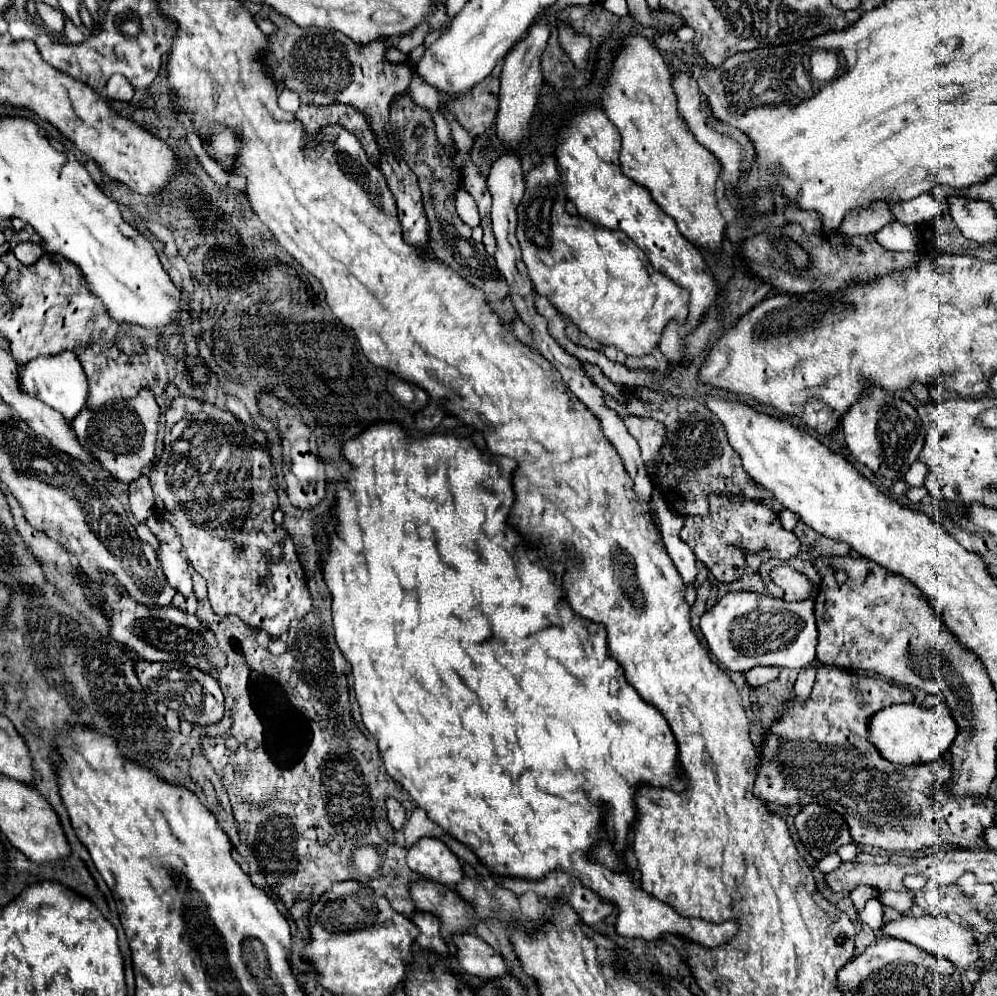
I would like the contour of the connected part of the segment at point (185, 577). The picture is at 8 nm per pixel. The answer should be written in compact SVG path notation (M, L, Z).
M159 542L157 548L157 560L161 562L161 568L169 580L169 584L181 592L185 598L193 596L193 584L191 584L191 570L185 554L181 550L171 550L167 542Z

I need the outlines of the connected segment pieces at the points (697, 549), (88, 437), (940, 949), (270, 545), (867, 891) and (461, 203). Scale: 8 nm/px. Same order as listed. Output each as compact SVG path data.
M721 494L709 496L709 514L707 516L689 516L679 532L681 540L691 546L697 560L707 566L717 582L735 582L743 576L747 568L747 554L769 550L771 558L787 562L799 552L799 540L793 532L781 526L779 514L771 506L749 500L749 498L725 498Z
M141 390L135 398L107 402L99 410L83 408L69 424L81 446L101 462L101 468L119 482L131 482L153 466L159 426L159 404L153 392Z
M925 914L921 918L915 916L903 916L897 922L887 922L883 926L883 936L893 936L893 938L905 938L907 942L929 950L941 958L947 958L955 964L957 970L965 972L969 968L977 968L977 962L981 960L981 952L975 940L975 934L969 926L961 926L951 922L947 916L933 916L933 914Z
M177 396L169 404L169 408L165 412L165 438L163 438L163 444L165 444L163 454L159 456L157 464L153 466L153 470L149 474L153 494L155 494L155 512L157 512L159 518L167 520L181 534L181 544L183 544L183 548L185 548L185 552L189 556L189 562L207 580L209 600L211 600L213 610L217 614L221 614L221 616L235 614L235 616L243 618L251 628L261 628L263 632L267 632L273 638L281 636L283 632L287 632L287 628L291 626L291 622L295 618L303 618L311 610L311 594L307 590L305 572L303 572L299 560L283 558L283 540L287 538L287 532L281 526L277 526L273 522L273 518L271 518L273 510L277 508L277 492L271 490L271 484L273 484L273 480L271 480L271 456L269 456L267 448L257 444L255 440L251 440L249 434L245 432L245 426L231 412L221 410L215 404L209 404L209 402L199 400L199 398L191 398L191 396Z
M857 886L851 892L851 900L853 900L853 906L857 912L861 912L863 906L867 904L867 900L871 900L871 898L877 898L877 890L871 886Z
M459 190L455 194L455 202L457 202L457 214L471 226L471 228L477 228L479 226L479 212L477 212L477 206L473 204L473 198L469 198L469 194L465 190Z

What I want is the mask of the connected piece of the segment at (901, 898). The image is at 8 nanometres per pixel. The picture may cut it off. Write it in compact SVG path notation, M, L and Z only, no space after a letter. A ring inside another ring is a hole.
M879 892L879 902L897 912L909 912L913 906L909 892Z

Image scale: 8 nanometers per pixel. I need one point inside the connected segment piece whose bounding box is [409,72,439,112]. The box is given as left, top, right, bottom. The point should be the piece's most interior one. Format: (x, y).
(427, 96)

